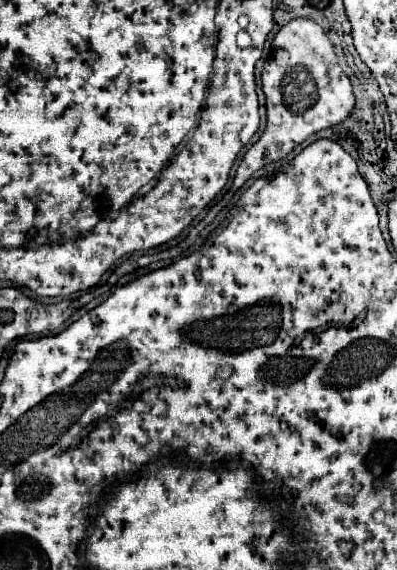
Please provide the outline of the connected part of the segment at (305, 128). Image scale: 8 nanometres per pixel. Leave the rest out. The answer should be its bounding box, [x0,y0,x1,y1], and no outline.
[234,19,354,189]

